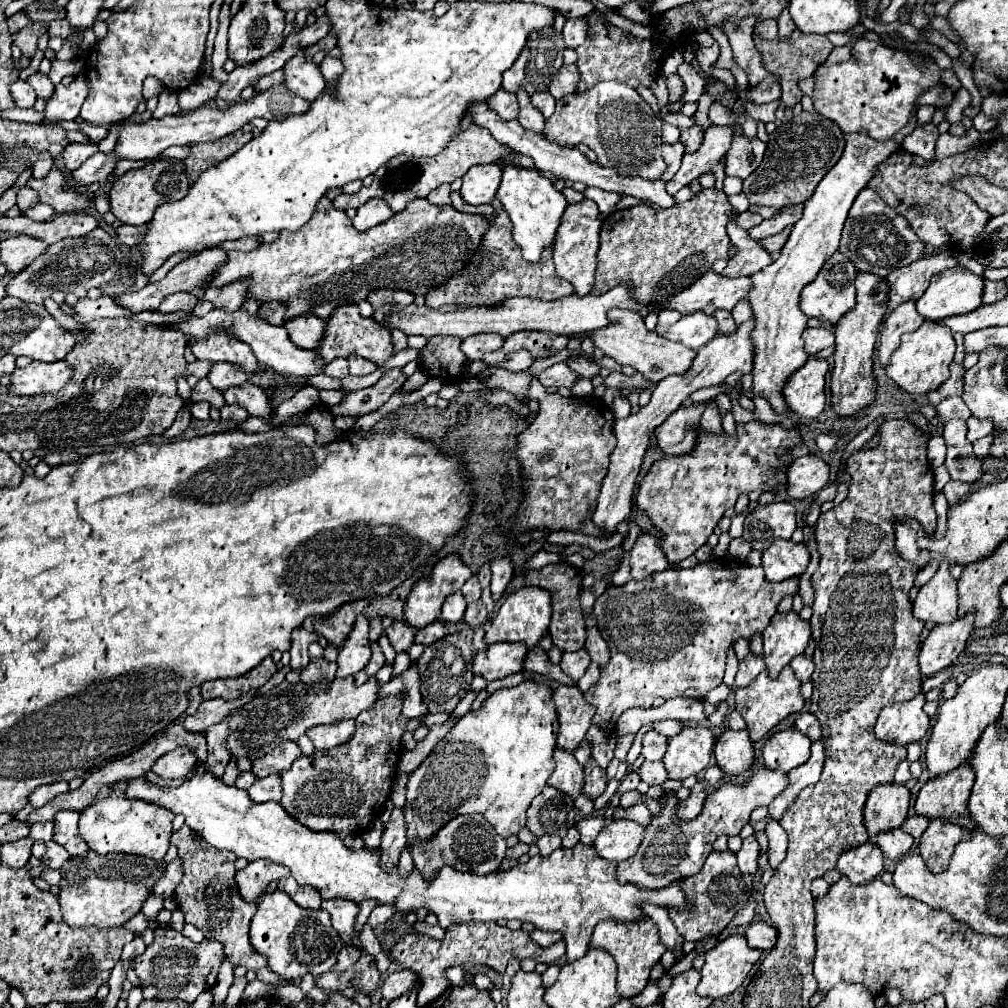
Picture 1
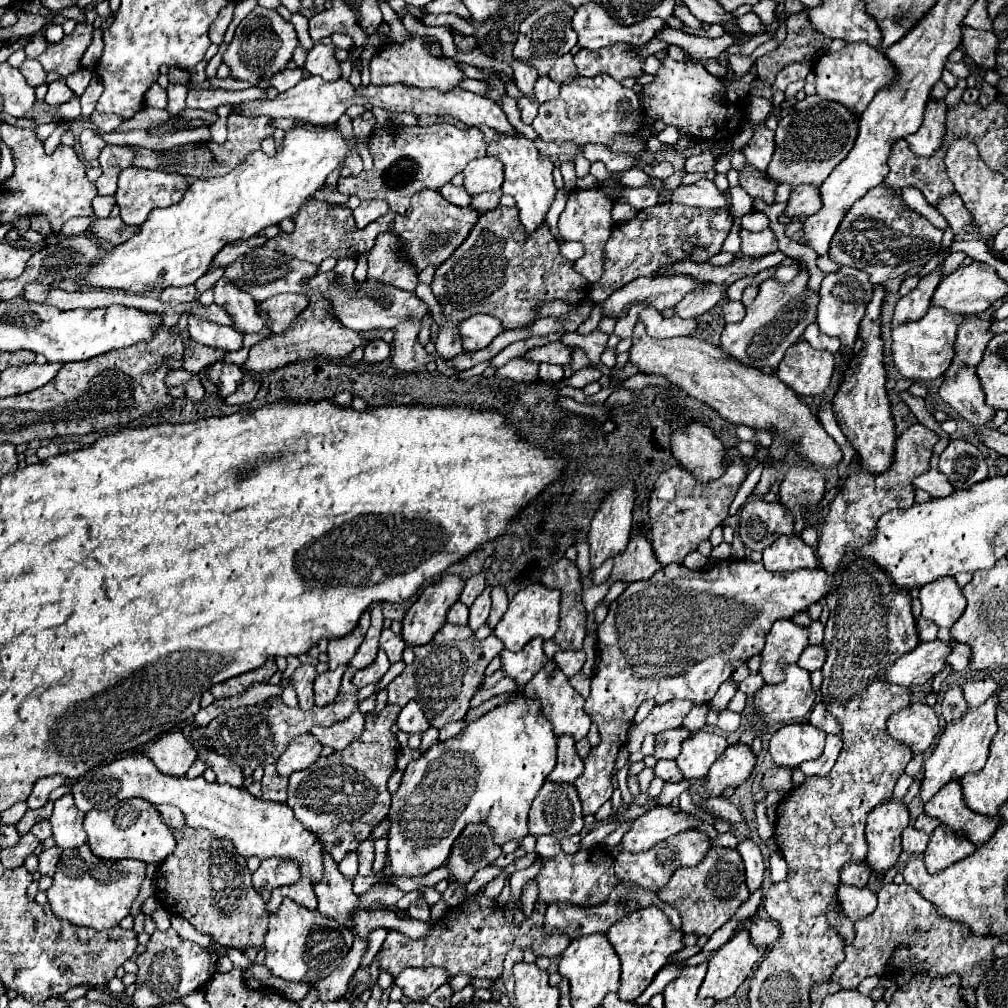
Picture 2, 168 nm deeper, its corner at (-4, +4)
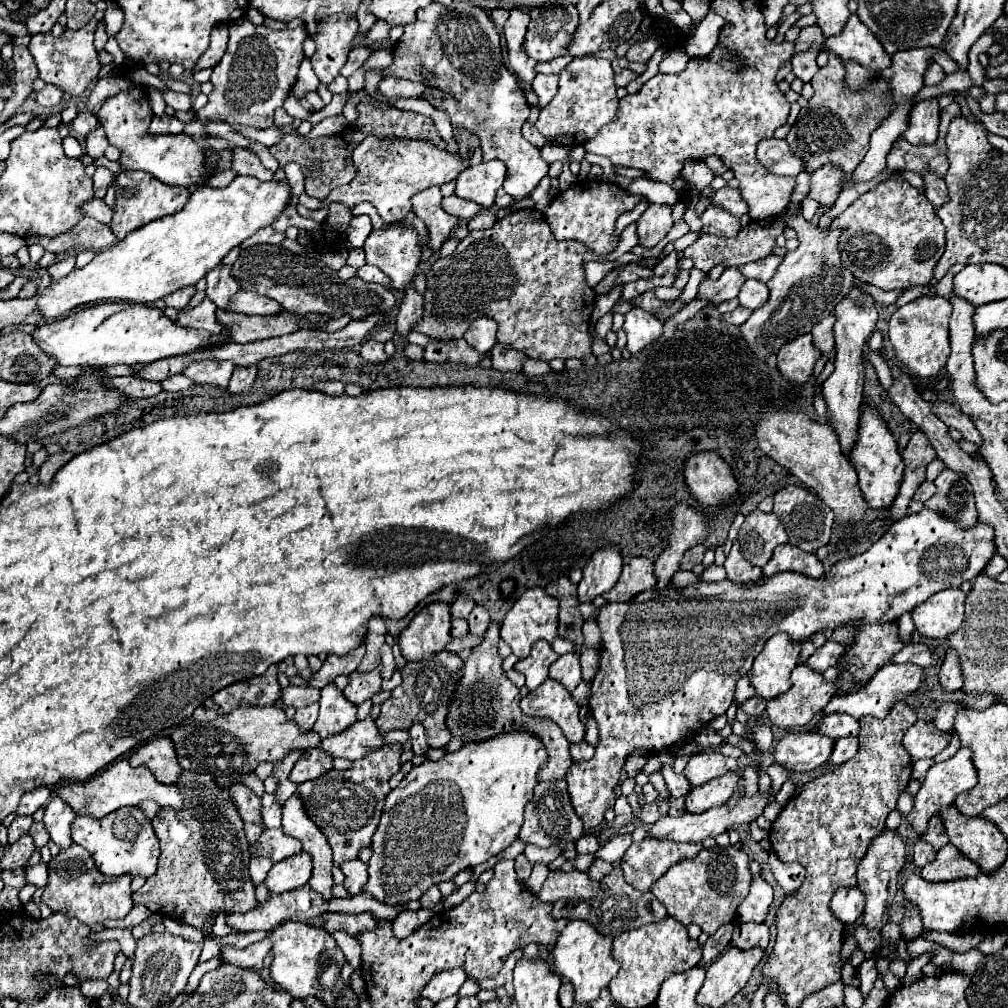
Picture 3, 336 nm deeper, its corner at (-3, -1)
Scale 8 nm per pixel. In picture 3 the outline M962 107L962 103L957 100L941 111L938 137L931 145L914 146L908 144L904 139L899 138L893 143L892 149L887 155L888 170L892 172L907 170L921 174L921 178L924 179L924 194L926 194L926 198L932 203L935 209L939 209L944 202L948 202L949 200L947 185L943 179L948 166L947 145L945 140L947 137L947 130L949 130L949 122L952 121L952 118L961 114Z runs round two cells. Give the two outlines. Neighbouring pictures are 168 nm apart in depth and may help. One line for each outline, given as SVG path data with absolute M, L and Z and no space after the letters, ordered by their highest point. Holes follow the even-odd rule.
M957 100L941 111L938 137L931 145L914 146L902 138L897 139L887 155L888 170L907 170L919 174L922 174L922 170L931 170L934 174L945 176L948 166L945 142L947 130L952 118L961 114L962 107L962 103Z
M922 170L924 179L924 194L935 209L939 209L944 202L948 202L947 185L941 174L934 174L931 170Z

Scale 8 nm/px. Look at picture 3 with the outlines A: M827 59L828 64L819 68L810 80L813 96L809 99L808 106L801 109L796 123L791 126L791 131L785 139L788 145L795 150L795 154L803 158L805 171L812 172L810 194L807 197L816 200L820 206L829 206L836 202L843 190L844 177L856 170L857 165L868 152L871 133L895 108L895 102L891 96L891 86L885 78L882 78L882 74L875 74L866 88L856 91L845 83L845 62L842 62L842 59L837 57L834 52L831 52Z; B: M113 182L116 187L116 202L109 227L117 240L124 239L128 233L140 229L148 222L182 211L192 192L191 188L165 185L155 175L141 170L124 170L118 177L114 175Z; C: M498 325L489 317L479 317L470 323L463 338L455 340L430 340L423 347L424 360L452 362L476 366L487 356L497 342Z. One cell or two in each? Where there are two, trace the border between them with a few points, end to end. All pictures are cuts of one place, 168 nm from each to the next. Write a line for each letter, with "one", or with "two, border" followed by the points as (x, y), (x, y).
A: two, border (812, 172), (822, 164), (832, 162), (847, 173)
B: one
C: two, border (463, 337), (473, 348), (483, 356)

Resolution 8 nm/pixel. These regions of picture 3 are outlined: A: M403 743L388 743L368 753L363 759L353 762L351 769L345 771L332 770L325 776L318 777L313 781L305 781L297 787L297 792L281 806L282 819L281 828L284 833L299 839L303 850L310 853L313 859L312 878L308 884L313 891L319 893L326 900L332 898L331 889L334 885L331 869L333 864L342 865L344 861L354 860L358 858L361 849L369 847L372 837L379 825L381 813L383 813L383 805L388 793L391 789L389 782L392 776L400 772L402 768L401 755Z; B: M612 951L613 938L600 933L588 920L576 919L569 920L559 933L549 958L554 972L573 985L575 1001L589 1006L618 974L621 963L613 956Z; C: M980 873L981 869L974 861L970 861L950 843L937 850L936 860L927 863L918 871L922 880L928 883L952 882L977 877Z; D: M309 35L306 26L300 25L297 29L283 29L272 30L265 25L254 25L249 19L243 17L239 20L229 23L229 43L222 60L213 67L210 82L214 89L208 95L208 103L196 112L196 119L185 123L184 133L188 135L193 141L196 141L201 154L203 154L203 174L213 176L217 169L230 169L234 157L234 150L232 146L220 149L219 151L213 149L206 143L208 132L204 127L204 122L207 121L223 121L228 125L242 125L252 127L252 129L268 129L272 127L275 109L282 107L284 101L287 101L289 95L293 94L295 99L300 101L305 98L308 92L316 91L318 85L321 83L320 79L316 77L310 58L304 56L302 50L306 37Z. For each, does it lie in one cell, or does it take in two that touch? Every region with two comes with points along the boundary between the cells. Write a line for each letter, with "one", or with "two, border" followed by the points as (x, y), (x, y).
A: two, border (297, 791), (302, 799), (305, 812), (325, 837), (332, 852), (333, 863)
B: one
C: one
D: two, border (305, 56), (297, 67), (296, 80), (290, 90), (291, 93)

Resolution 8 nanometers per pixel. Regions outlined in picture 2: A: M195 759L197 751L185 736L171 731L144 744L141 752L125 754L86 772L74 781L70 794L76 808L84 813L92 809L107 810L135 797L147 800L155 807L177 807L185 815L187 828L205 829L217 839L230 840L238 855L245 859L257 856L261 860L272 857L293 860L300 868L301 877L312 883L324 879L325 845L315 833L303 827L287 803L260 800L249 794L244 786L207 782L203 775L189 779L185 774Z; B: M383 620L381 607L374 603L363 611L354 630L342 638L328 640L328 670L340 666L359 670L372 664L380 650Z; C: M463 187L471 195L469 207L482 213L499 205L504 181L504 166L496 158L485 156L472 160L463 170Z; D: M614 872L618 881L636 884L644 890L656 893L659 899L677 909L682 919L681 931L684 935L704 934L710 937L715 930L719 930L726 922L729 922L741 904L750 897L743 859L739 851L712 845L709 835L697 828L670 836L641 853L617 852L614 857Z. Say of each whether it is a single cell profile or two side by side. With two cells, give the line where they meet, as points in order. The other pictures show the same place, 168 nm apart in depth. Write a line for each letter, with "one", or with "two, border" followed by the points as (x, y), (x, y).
A: two, border (140, 752), (161, 772), (168, 775), (184, 775)
B: two, border (369, 608), (369, 625), (367, 630), (356, 651), (345, 666)
C: two, border (499, 191), (482, 192), (471, 197)
D: two, border (712, 845), (695, 865), (679, 867), (666, 883), (655, 892)

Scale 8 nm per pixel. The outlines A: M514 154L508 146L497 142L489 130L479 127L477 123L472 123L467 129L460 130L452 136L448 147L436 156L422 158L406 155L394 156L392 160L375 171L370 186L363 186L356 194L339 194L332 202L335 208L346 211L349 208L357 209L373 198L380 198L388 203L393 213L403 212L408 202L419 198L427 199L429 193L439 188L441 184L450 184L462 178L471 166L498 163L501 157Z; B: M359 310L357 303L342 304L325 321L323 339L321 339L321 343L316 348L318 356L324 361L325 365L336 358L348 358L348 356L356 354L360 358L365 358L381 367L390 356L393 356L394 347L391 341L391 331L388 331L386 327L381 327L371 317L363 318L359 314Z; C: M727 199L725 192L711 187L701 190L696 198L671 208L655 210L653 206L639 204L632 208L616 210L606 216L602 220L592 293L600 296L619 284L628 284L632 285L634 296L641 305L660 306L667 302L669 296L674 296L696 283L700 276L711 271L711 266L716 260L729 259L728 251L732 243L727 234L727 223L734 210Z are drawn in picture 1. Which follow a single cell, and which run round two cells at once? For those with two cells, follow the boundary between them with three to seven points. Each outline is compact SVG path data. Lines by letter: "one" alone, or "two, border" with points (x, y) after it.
A: one
B: one
C: one

